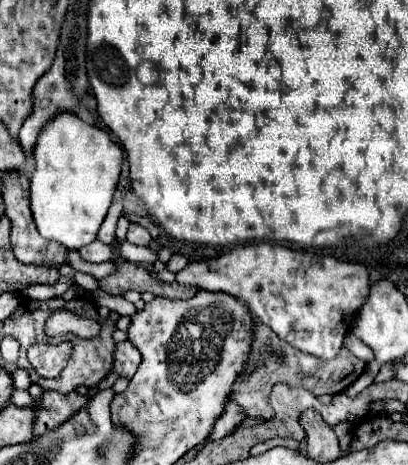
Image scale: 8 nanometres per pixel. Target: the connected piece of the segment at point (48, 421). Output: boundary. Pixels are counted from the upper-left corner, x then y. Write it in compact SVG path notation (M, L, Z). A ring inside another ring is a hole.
M98 384L89 388L87 395L79 395L75 391L67 395L57 393L57 391L43 391L41 399L35 401L35 411L37 411L35 421L33 421L35 437L43 435L49 429L55 429L55 425L63 423L67 417L77 413L81 405L85 405L98 391Z

